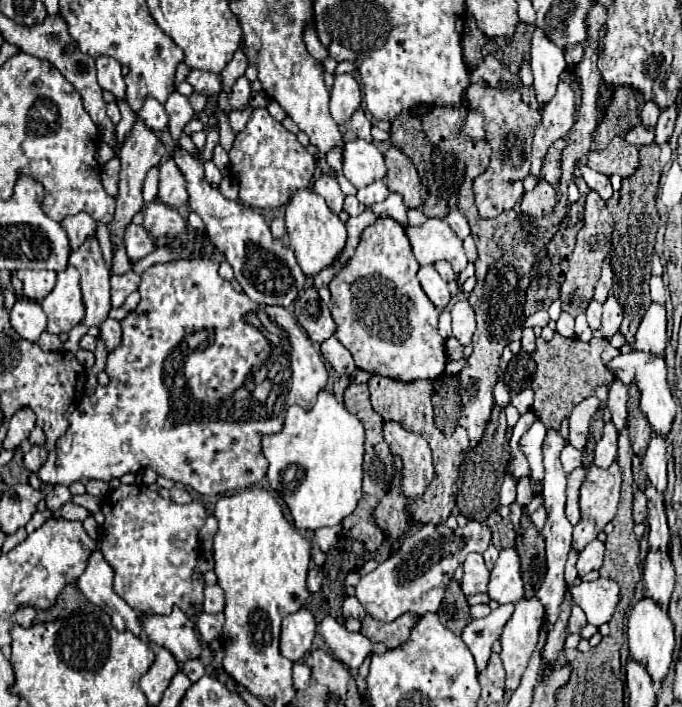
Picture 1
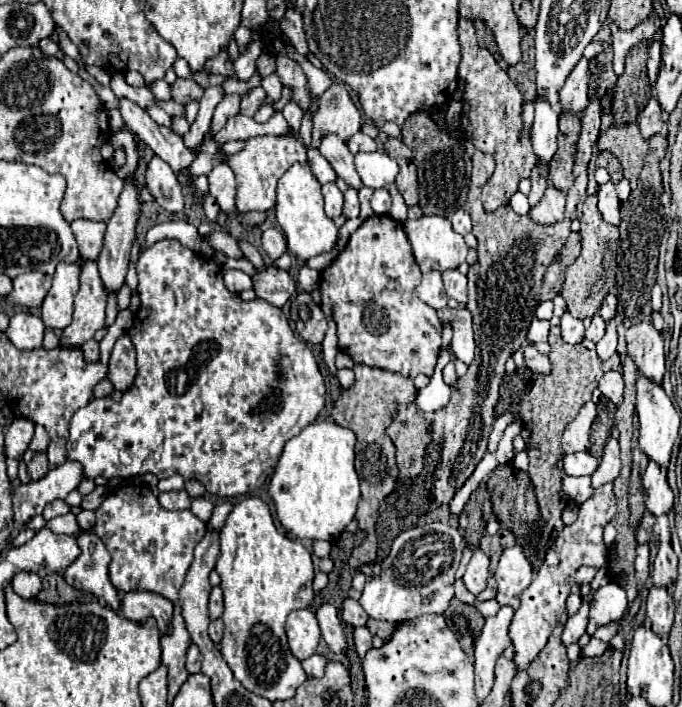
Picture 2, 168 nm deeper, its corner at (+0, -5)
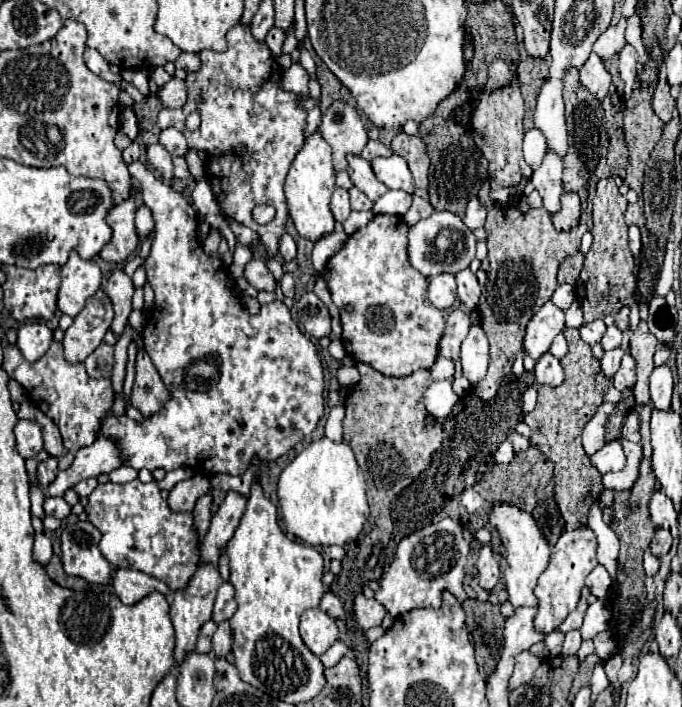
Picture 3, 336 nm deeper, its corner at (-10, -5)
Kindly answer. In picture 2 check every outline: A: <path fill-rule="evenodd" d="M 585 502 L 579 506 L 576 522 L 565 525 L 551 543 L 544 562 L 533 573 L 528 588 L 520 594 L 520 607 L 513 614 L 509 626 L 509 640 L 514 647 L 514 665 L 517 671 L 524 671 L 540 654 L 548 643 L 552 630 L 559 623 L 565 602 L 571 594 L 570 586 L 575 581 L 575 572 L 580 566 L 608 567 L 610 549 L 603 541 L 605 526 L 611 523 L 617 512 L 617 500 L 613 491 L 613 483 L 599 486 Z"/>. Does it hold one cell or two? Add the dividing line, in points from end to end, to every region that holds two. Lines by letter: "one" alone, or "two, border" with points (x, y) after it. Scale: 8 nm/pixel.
A: one

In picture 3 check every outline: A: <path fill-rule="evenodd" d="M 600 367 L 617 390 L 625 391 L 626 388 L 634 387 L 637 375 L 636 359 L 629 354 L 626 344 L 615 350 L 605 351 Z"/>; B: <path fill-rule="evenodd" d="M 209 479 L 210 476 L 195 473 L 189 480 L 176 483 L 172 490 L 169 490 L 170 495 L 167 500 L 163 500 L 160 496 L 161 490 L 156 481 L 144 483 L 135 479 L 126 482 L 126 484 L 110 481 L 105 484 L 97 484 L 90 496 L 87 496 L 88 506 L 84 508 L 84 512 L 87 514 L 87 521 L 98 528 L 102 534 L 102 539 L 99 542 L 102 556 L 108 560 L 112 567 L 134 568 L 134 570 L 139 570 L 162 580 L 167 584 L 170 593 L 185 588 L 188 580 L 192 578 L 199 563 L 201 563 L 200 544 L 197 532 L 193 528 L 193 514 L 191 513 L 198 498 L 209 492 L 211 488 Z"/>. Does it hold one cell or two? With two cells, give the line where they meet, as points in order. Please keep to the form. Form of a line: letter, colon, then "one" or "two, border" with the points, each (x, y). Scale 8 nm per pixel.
A: two, border (626, 348), (620, 360), (620, 365), (612, 379)
B: two, border (167, 500), (167, 505), (172, 510), (188, 511), (190, 513)

